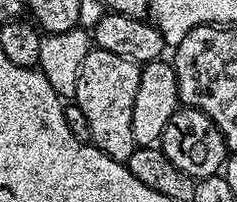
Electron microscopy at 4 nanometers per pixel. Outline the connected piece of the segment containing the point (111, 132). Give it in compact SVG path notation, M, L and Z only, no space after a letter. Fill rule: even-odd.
M94 47L83 59L83 71L79 71L79 87L75 104L83 111L89 128L89 141L103 150L111 159L128 162L135 148L131 135L131 113L135 111L135 99L139 91L142 66L131 59L111 55Z

